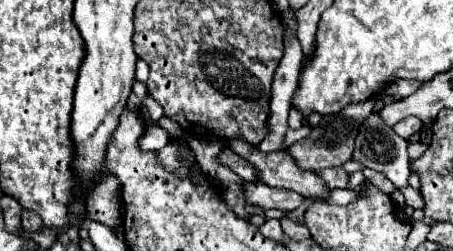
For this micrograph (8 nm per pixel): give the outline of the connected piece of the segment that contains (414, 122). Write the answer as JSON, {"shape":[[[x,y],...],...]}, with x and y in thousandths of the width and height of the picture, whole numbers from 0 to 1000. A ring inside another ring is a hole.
{"shape":[[[903,462],[903,470],[894,470],[894,478],[885,478],[881,494],[868,502],[868,518],[872,518],[885,550],[894,550],[894,558],[903,558],[903,542],[929,526],[929,510],[934,510],[934,486],[929,486],[925,470],[916,470],[916,462]]]}

